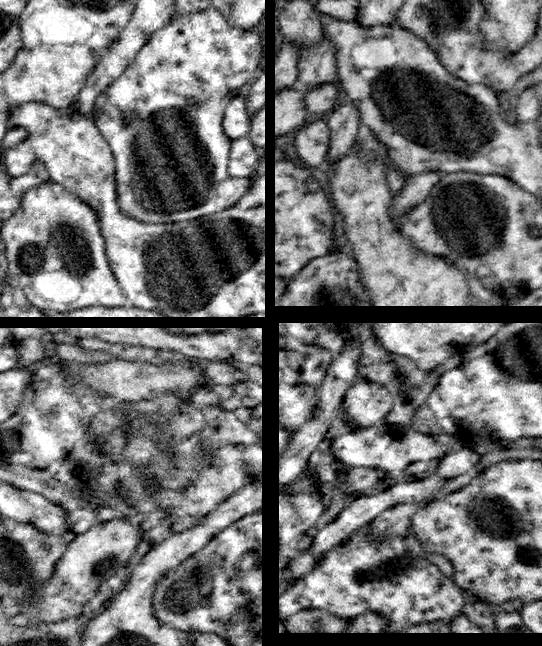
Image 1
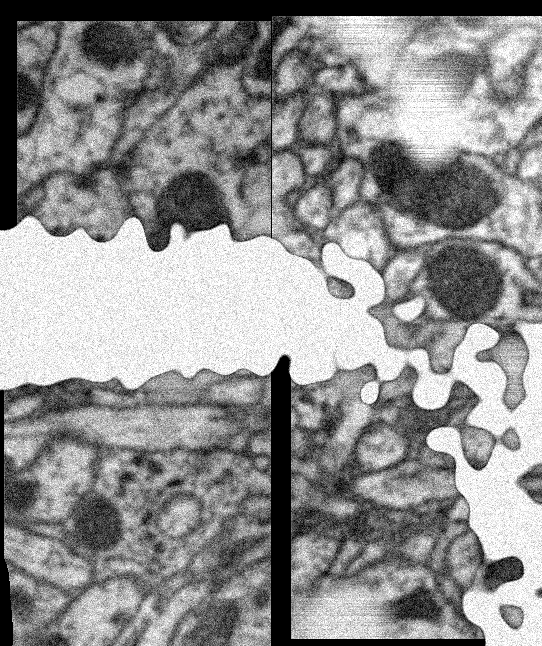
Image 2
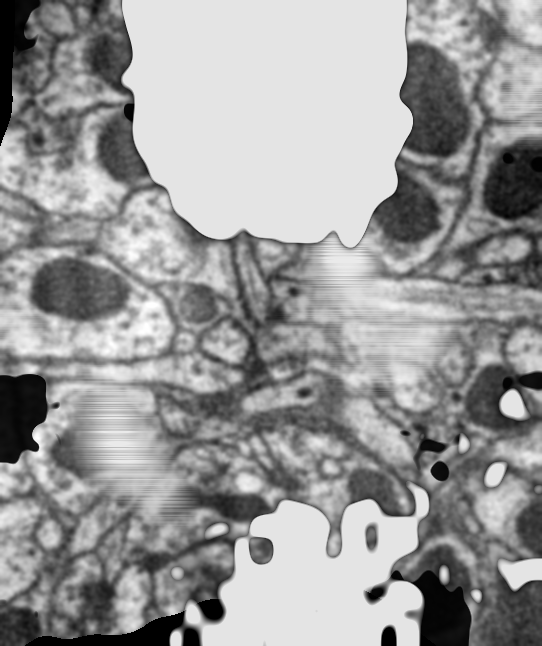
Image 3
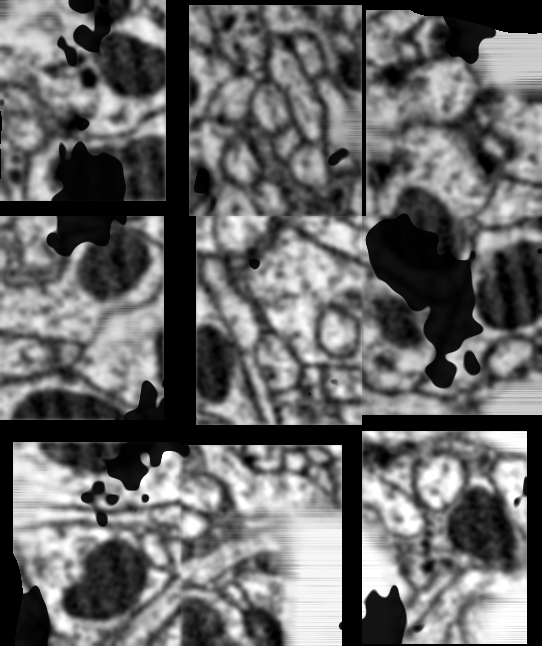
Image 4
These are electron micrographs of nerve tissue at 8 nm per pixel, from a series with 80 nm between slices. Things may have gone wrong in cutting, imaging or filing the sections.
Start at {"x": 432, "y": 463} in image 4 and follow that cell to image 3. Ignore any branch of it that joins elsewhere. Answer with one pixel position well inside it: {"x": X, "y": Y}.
{"x": 454, "y": 364}

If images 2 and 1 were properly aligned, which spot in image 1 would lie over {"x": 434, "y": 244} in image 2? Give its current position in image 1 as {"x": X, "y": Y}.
{"x": 438, "y": 176}

